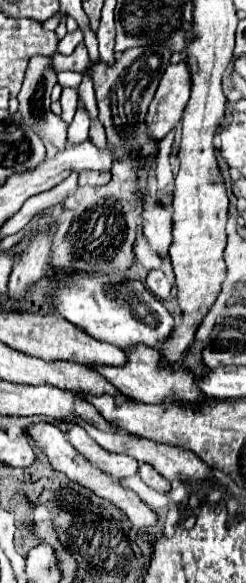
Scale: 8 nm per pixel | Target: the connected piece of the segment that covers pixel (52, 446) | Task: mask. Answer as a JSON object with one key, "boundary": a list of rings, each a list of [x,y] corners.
{"boundary":[[[36,423],[34,427],[28,429],[28,437],[34,441],[36,447],[40,447],[40,449],[46,451],[48,461],[52,463],[52,467],[54,467],[56,471],[62,471],[62,473],[64,473],[68,479],[72,479],[74,483],[78,483],[78,485],[90,489],[90,491],[96,493],[98,497],[102,497],[102,499],[114,503],[116,507],[120,507],[120,509],[128,515],[128,519],[132,521],[132,525],[134,525],[136,529],[150,527],[150,525],[154,525],[154,523],[158,521],[158,517],[152,513],[152,509],[150,509],[144,501],[140,501],[140,497],[138,497],[132,489],[120,485],[120,481],[112,479],[112,477],[106,475],[104,471],[92,467],[90,461],[88,461],[86,457],[82,457],[82,455],[68,443],[68,439],[66,439],[66,435],[60,431],[60,427],[52,425],[52,423]]]}

